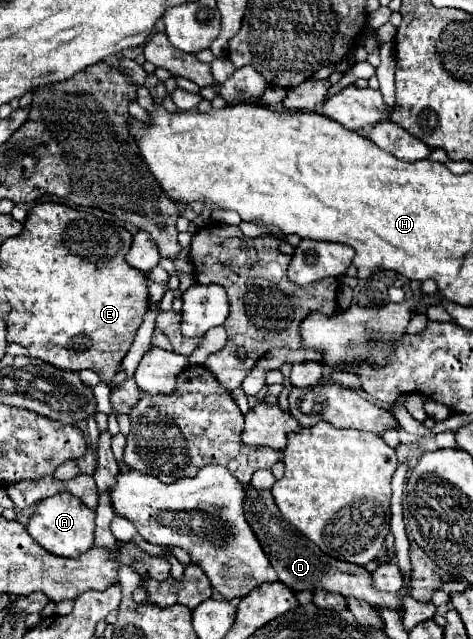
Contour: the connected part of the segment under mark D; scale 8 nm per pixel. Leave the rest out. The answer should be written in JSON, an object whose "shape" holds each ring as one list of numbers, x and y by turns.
{"shape":[[252,484,246,486,244,518,248,518,248,524,252,524,252,532,256,534,260,546,264,548,264,554,268,556,270,564,274,566,278,580,282,584,286,584,288,588,292,588,296,592,324,588,324,590,330,590,330,592,338,592,342,596,354,596,354,598,366,600,372,606,386,606,386,608,402,610,398,594,376,590,372,586,372,574,366,568,322,554,316,544,312,544,292,524,288,524,284,520,284,516,280,514,278,506,274,504,270,490,256,490]]}

